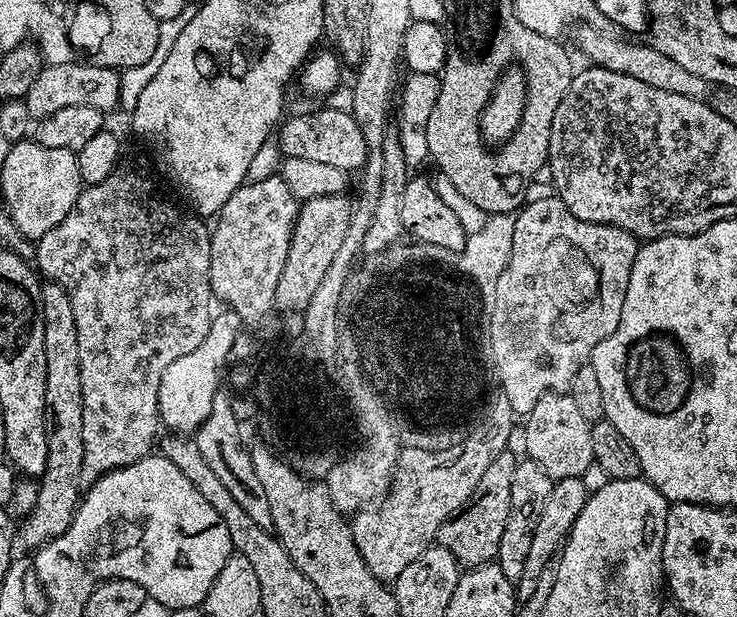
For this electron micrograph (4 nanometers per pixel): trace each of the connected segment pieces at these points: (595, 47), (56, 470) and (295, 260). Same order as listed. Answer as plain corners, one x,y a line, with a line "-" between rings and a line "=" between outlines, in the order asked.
582,26
574,36
581,52
589,59
589,63
597,67
614,70
616,73
629,73
631,77
638,78
639,81
646,82
647,85
655,86
660,90
669,91
674,94
681,94
692,97
695,100
705,101
712,91
712,86
708,80
698,74
685,70
678,62
671,61
666,55
661,54
642,42
624,42
610,36
602,34
592,26
=
45,283
40,289
44,309
42,346
46,354
46,470
38,477
38,502
22,520
22,540
31,546
49,544
70,526
76,505
82,499
82,466
84,465
84,411
82,410
82,370
78,362
78,326
74,326
74,306
70,306
67,290
61,284
=
344,194
310,198
299,205
296,221
292,227
290,250
286,254
286,266
282,266
282,274
278,277
275,307
285,308
292,312
295,308
304,308
318,296
321,277
333,271
337,251
341,249
350,226
353,201

